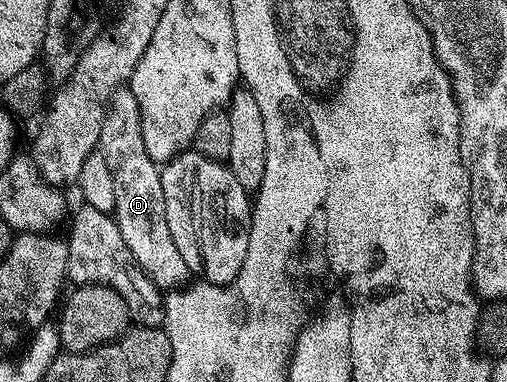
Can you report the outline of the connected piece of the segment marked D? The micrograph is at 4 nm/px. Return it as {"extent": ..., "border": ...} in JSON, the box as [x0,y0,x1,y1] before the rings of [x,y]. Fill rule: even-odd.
{"extent":[96,86,192,290],"border":[[[121,86],[110,96],[96,150],[112,173],[112,186],[116,194],[112,215],[118,223],[124,243],[128,245],[128,250],[132,250],[132,258],[159,289],[174,290],[185,285],[192,273],[184,258],[180,258],[176,242],[172,242],[172,230],[168,230],[168,218],[164,210],[160,164],[148,158],[148,150],[144,150],[140,106],[129,87]]]}

